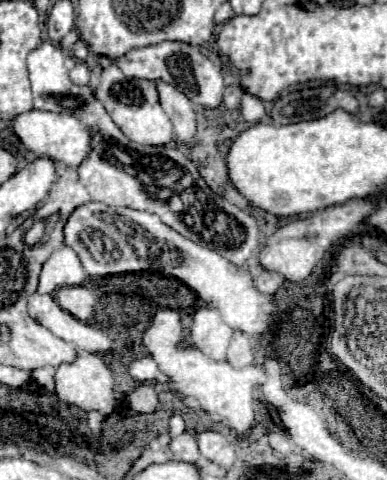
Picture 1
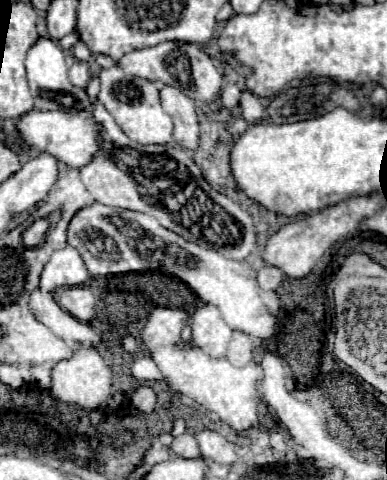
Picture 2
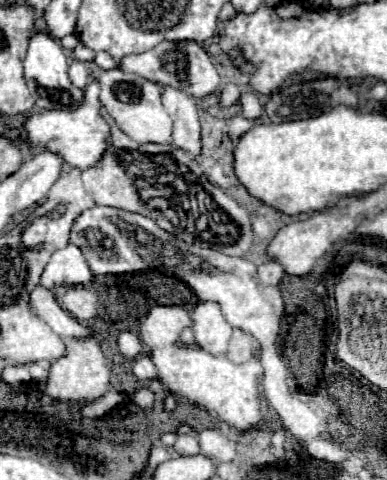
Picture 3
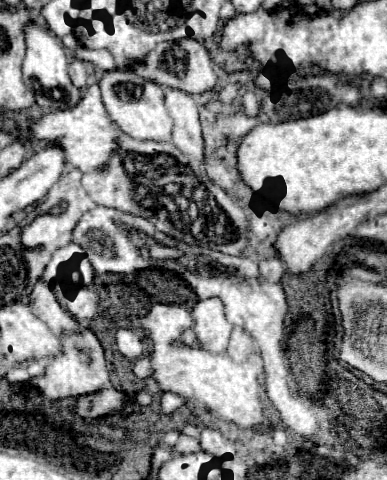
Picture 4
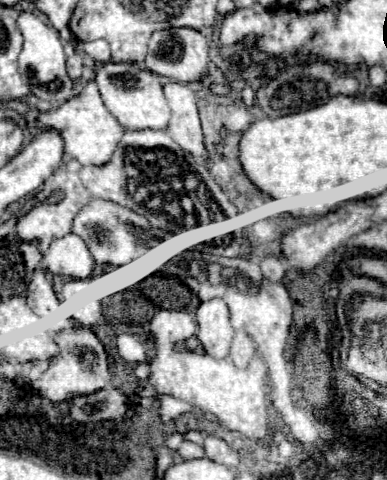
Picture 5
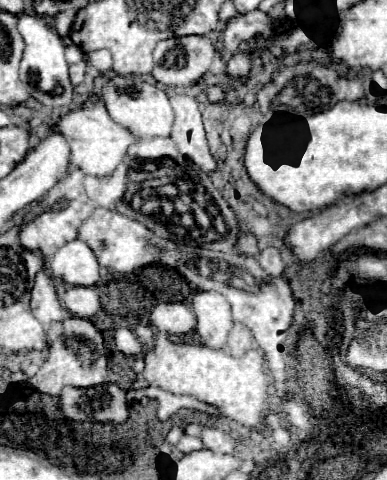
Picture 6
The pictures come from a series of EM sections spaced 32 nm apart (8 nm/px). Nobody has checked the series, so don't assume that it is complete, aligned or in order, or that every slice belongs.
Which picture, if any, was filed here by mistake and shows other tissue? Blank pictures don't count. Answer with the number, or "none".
none

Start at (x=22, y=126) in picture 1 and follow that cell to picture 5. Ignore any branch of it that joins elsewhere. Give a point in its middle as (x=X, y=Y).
(x=91, y=133)

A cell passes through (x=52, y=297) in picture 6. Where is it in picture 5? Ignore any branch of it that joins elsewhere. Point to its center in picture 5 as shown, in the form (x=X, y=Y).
(x=42, y=298)

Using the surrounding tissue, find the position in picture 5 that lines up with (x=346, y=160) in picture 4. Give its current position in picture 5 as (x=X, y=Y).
(x=343, y=153)

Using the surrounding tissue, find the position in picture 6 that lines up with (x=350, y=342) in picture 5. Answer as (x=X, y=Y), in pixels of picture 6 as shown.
(x=348, y=336)

